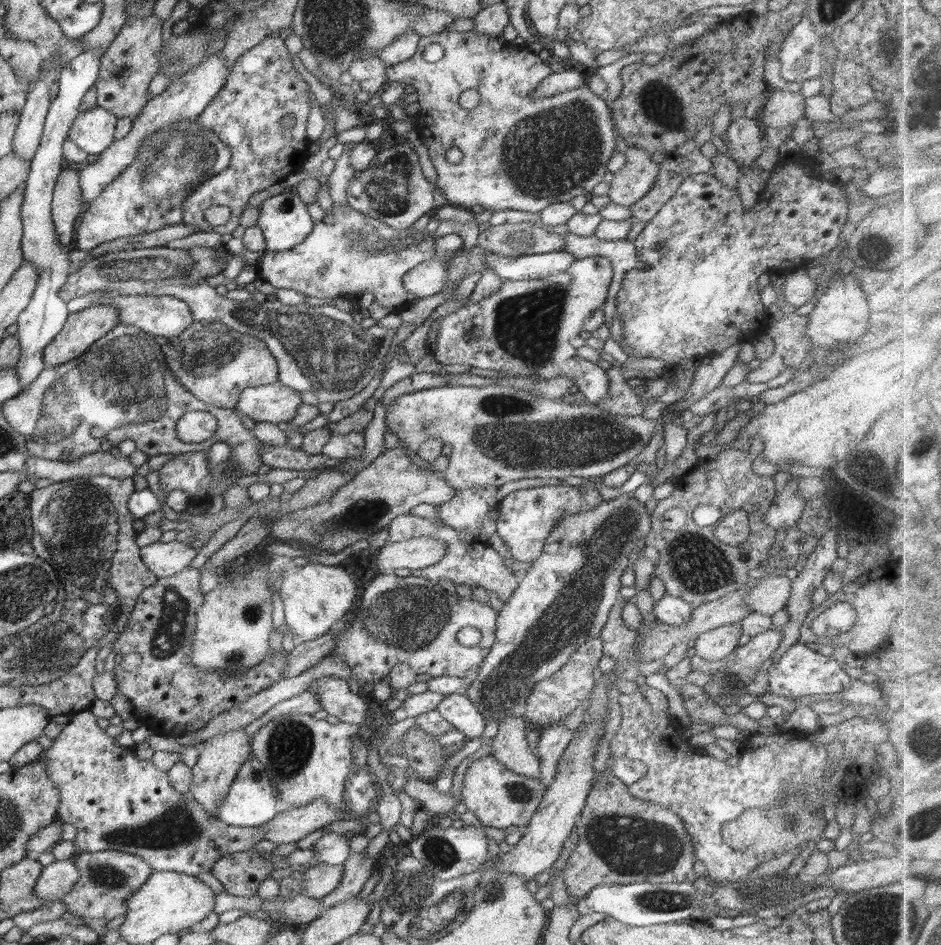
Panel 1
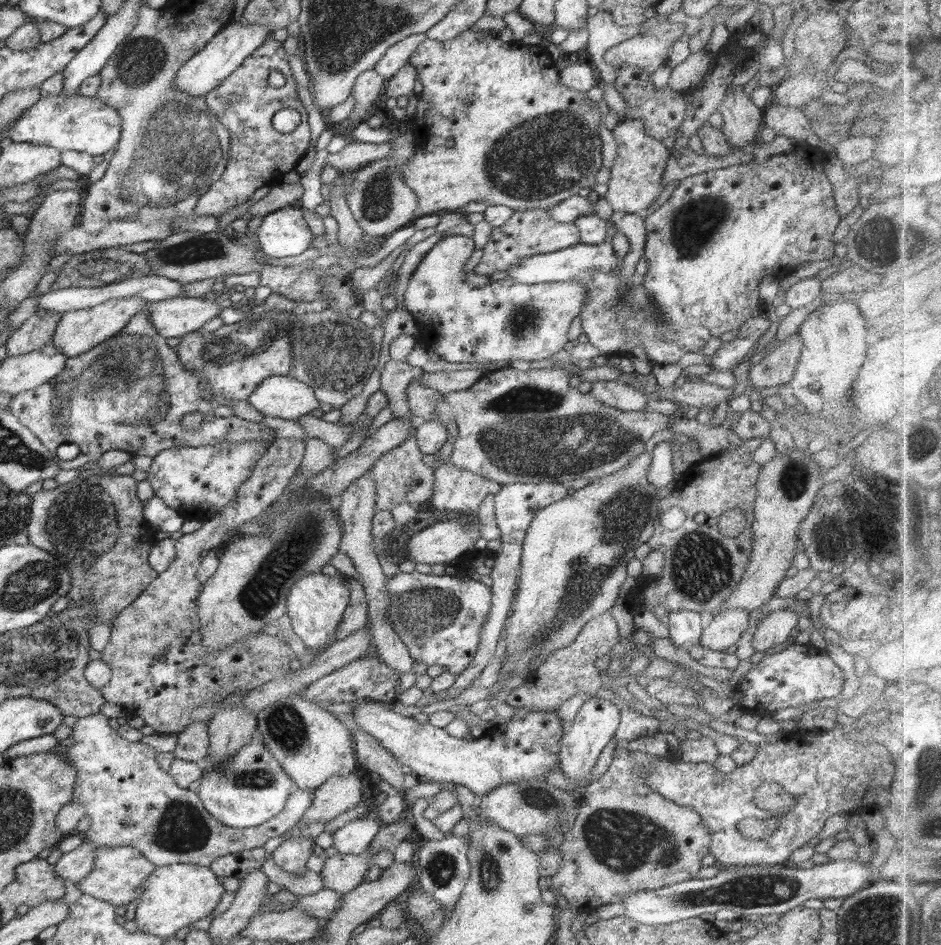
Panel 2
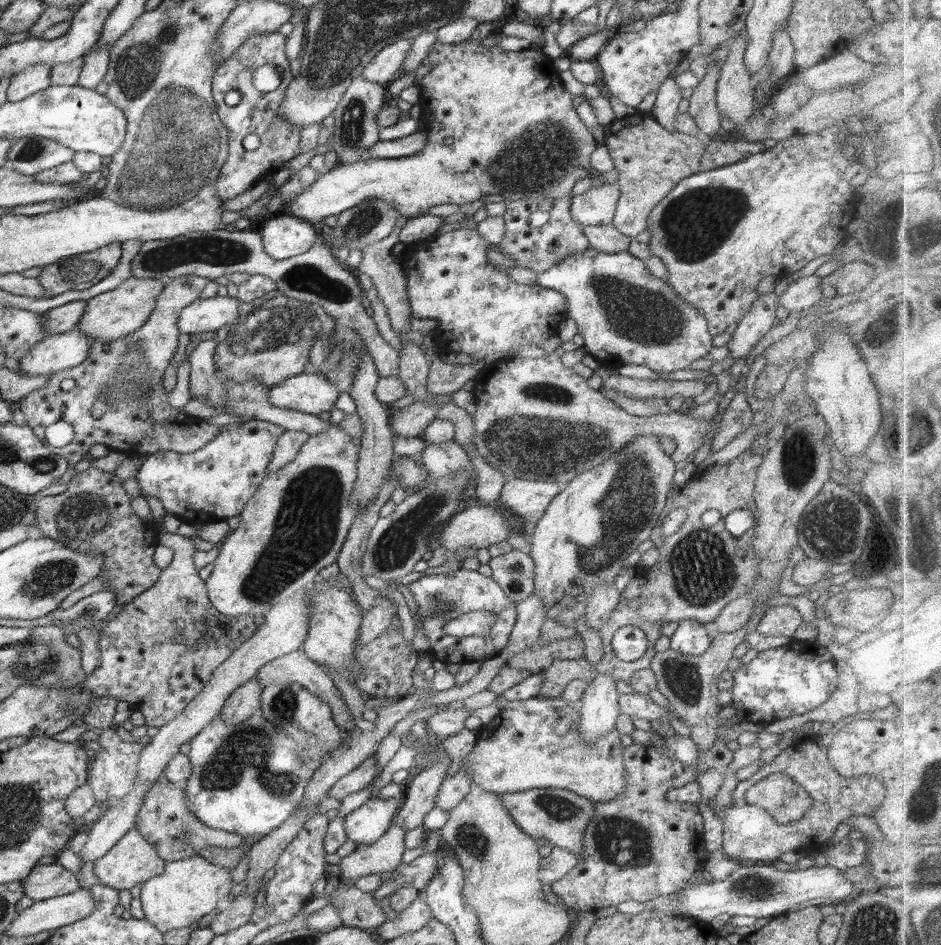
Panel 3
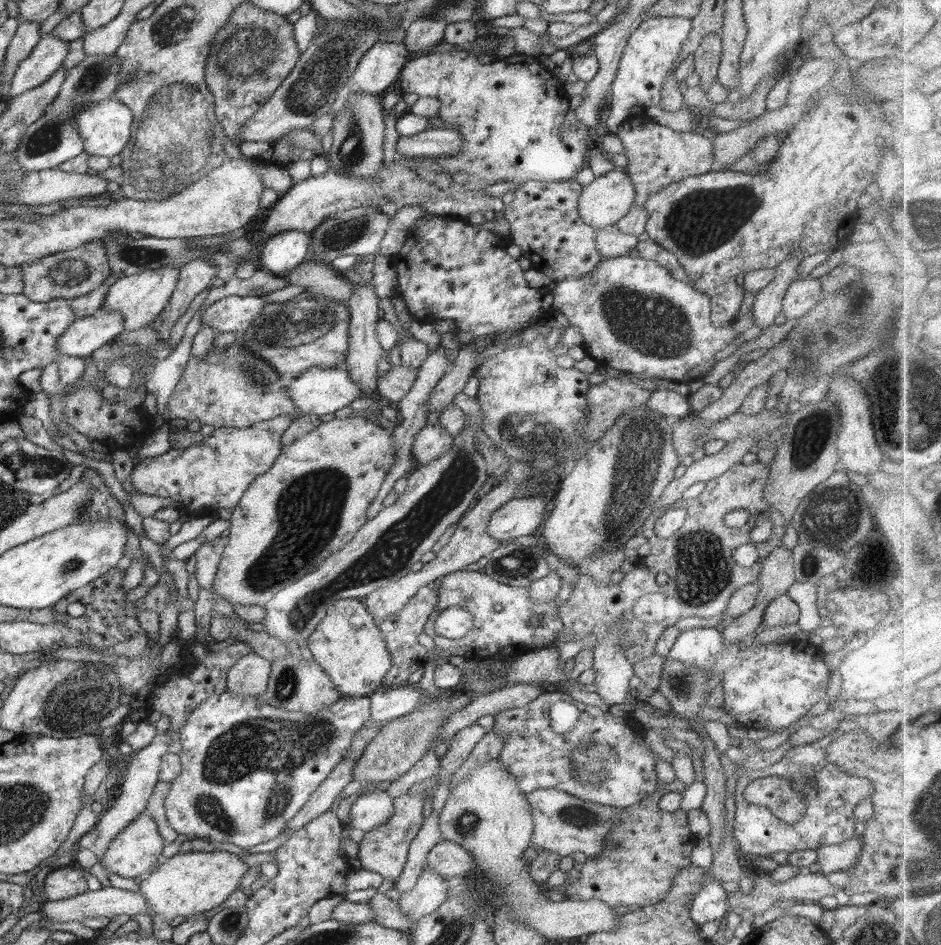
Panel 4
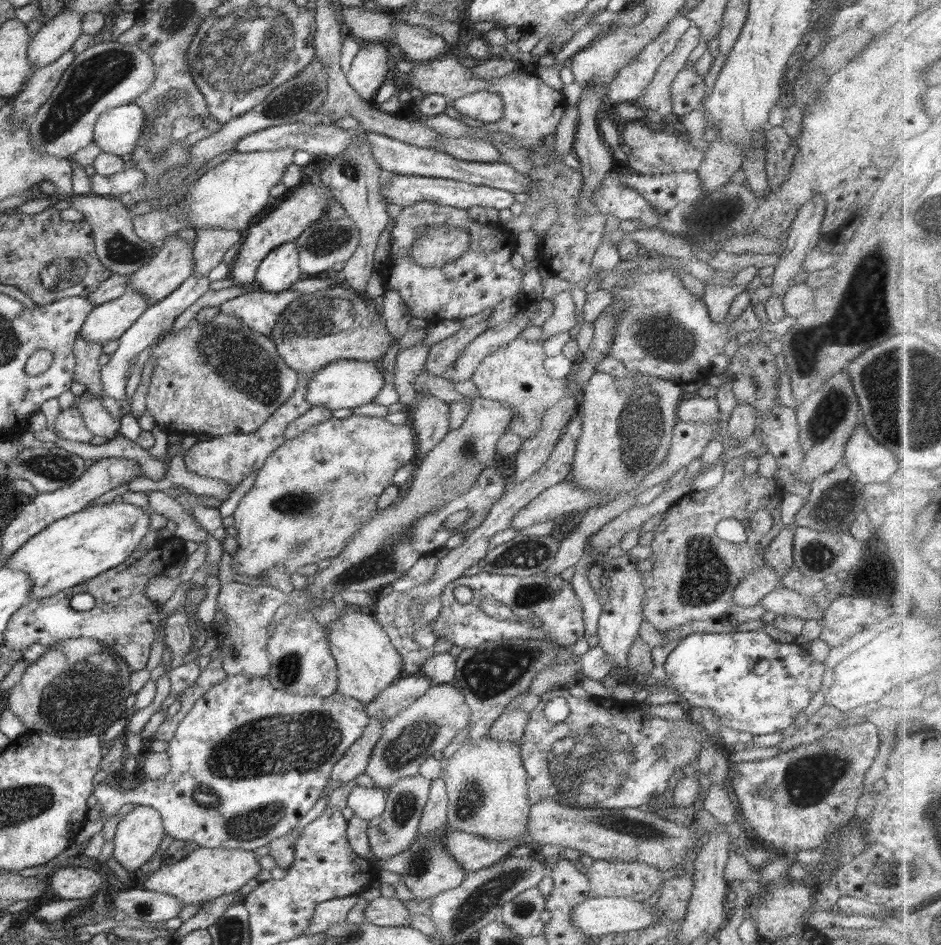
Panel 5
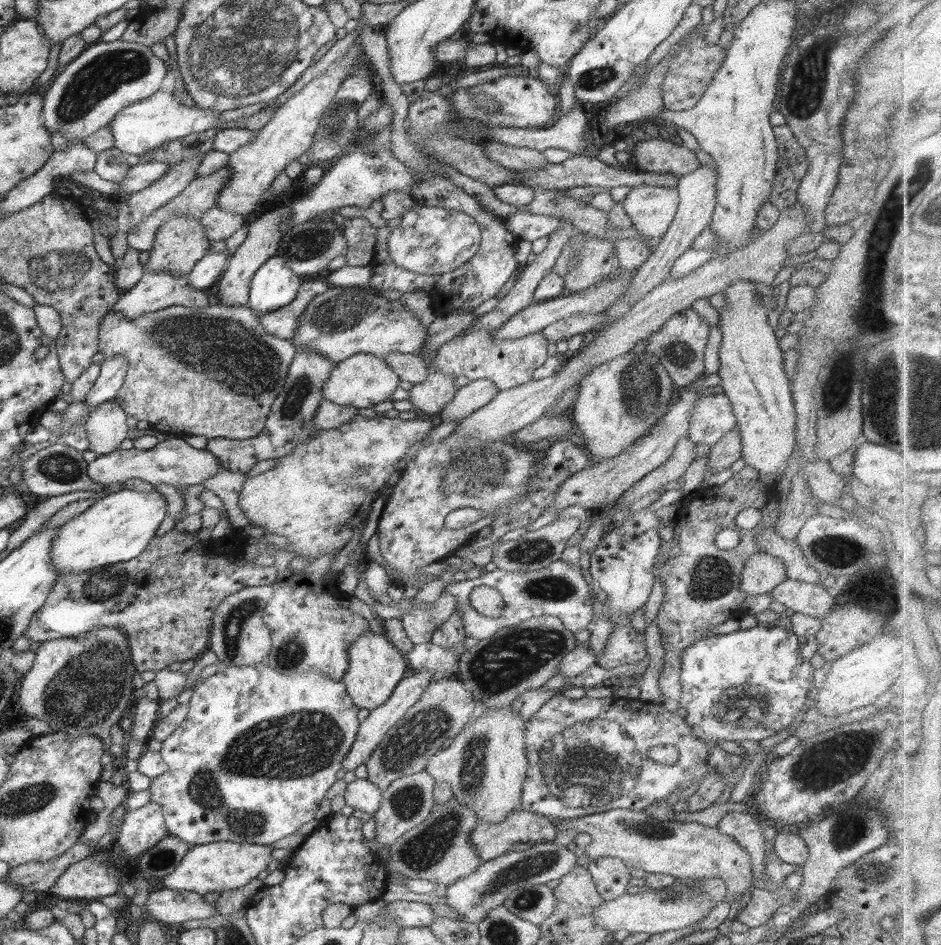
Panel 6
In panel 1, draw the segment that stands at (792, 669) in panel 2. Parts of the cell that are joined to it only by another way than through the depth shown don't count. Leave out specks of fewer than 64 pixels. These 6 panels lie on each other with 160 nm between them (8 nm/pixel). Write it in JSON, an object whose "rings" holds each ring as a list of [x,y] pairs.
{"rings":[[[797,643],[788,652],[784,653],[768,669],[769,693],[786,696],[788,699],[798,701],[802,696],[815,698],[835,697],[852,682],[852,678],[844,671],[841,663],[832,657],[824,656],[818,651],[811,650],[805,643]]]}

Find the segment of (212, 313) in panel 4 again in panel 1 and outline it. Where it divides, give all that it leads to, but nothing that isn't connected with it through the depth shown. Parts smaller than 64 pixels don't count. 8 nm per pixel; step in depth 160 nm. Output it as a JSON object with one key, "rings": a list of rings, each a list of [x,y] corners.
{"rings":[[[116,295],[112,297],[101,298],[98,305],[113,306],[119,312],[119,322],[128,326],[135,326],[146,334],[156,337],[178,336],[183,330],[188,328],[195,320],[192,316],[189,306],[179,298],[173,296],[159,296],[156,295],[136,295],[136,296],[122,296]]]}

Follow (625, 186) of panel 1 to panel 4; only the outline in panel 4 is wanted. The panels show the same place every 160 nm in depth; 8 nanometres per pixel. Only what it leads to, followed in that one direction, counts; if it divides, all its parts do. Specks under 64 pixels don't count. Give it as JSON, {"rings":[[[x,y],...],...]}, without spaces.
{"rings":[[[643,113],[627,117],[620,124],[615,135],[624,146],[621,154],[628,160],[625,172],[631,178],[635,188],[633,205],[629,208],[628,214],[616,224],[622,234],[639,237],[645,232],[648,221],[645,202],[653,192],[689,176],[700,176],[714,170],[711,136],[704,130],[694,133],[676,132],[653,122]]]}

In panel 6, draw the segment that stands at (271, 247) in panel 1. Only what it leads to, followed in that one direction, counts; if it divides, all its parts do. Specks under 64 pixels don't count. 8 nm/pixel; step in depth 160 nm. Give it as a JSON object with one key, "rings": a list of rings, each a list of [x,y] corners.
{"rings":[[[274,255],[252,277],[247,306],[258,315],[272,313],[290,305],[302,283],[303,276],[293,272],[285,257]]]}

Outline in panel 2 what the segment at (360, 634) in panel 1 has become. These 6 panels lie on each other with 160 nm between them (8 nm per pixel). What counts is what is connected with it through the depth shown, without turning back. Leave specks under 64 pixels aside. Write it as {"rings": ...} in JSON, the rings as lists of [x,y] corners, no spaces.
{"rings":[[[398,572],[392,576],[386,584],[386,593],[390,599],[388,617],[392,619],[392,630],[408,647],[410,656],[416,661],[426,666],[443,666],[446,671],[459,675],[470,663],[472,654],[479,646],[477,626],[484,623],[486,614],[492,607],[492,590],[481,584],[480,581],[471,579],[467,573],[448,576],[434,576],[432,574],[420,574],[412,572],[404,574]]]}

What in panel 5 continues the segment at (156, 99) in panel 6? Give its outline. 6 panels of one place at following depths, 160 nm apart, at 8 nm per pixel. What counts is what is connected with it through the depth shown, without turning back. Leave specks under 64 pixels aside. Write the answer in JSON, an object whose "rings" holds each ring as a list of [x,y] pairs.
{"rings":[[[126,104],[100,114],[93,134],[93,142],[102,153],[122,157],[134,152],[144,134],[146,115],[140,106]]]}

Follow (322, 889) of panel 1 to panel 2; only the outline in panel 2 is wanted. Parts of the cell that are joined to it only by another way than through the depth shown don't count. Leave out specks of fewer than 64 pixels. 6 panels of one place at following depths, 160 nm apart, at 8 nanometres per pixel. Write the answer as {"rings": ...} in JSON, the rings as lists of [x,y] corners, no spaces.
{"rings":[[[394,850],[378,852],[363,852],[362,854],[337,853],[324,861],[320,876],[324,889],[330,889],[340,894],[354,890],[366,880],[367,872],[377,865],[382,870],[388,868],[394,861]]]}

